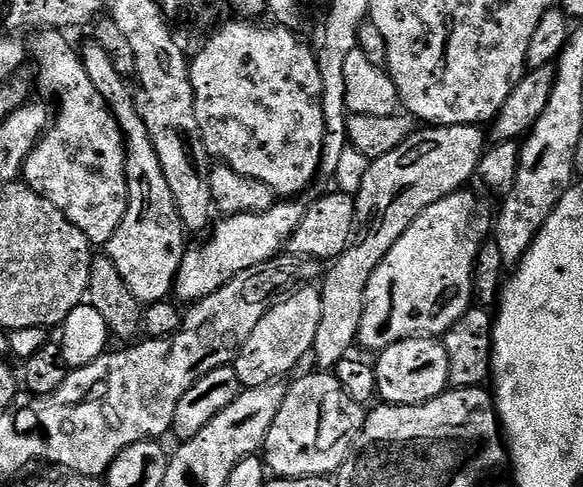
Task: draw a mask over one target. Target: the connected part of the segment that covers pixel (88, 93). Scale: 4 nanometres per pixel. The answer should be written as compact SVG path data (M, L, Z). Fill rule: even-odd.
M41 30L32 37L37 84L43 95L57 99L57 108L55 104L55 123L27 158L23 180L83 230L90 245L105 246L127 214L125 145L107 102L87 78L78 49L73 49L65 36L61 30Z

